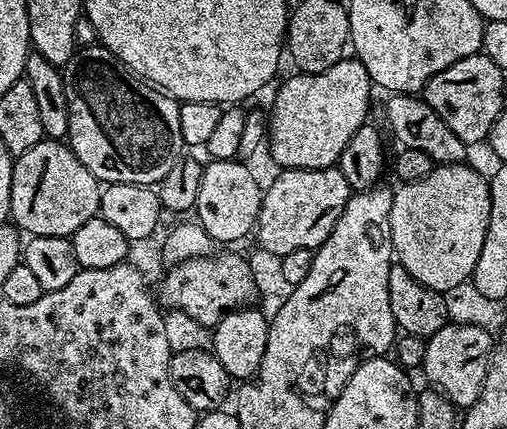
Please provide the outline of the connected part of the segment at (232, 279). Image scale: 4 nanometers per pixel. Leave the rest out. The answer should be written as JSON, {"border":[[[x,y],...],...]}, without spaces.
{"border":[[[233,250],[220,252],[223,253],[191,258],[170,267],[175,272],[173,309],[183,311],[206,328],[215,327],[225,313],[248,307],[258,295],[249,260]]]}

